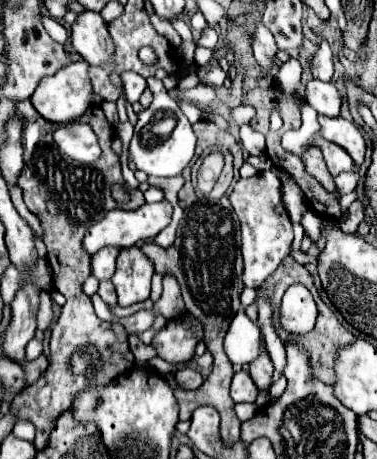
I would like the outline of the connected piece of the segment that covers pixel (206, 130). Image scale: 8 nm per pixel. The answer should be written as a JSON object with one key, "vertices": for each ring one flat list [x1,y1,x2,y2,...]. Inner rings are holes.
{"vertices":[[199,120,197,124,193,124,193,132,197,136,197,146,223,146,227,150,231,150,231,154,239,160,235,162,235,168,239,168,243,162,241,162,241,148,239,144,235,142,235,138,225,132,225,130,219,130,213,122,209,120]]}

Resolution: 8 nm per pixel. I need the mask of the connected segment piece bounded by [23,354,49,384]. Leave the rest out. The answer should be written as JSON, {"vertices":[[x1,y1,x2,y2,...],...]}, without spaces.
{"vertices":[[41,354,41,356,39,356,37,360,33,360,33,362,25,362,23,366,25,366,25,370,27,370,27,382,33,384,33,380,37,380,37,378,45,372,47,364,49,364,49,360,47,360,45,354]]}

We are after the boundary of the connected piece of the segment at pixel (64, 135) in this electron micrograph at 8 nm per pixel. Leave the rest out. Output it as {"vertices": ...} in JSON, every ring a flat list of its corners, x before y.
{"vertices":[[69,122,65,126,59,126,53,134,57,146,73,160,91,164,101,156,99,142,95,132,89,124,83,122]]}

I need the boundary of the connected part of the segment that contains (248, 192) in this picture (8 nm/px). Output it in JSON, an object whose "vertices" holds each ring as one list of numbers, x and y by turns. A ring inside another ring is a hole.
{"vertices":[[265,170,253,178,239,180,229,196,229,202,241,224,241,254,243,254,243,284,247,288,259,288,267,276,271,276,281,260,291,252,293,224,283,206,281,180,275,172]]}

